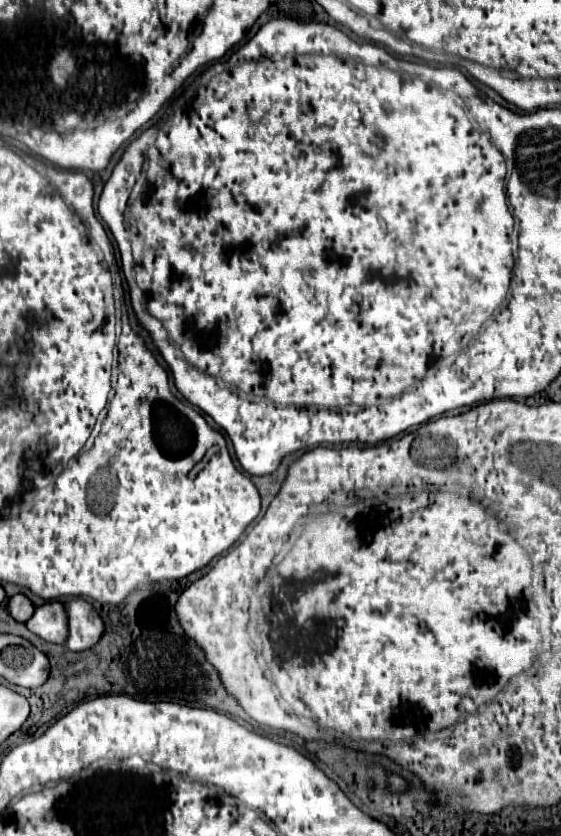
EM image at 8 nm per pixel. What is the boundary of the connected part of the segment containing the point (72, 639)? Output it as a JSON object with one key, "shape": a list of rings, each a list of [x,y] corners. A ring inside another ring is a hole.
{"shape":[[[85,600],[67,602],[67,624],[69,624],[69,636],[65,640],[65,646],[73,652],[91,648],[103,634],[103,620],[99,618],[97,610],[89,606]]]}

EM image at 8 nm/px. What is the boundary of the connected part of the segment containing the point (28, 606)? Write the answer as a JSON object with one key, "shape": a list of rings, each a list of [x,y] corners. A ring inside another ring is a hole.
{"shape":[[[17,594],[17,596],[9,598],[9,602],[7,602],[7,610],[9,610],[11,618],[17,620],[17,622],[27,622],[27,620],[33,616],[33,612],[35,612],[33,604],[31,604],[29,598],[23,596],[23,594]]]}

